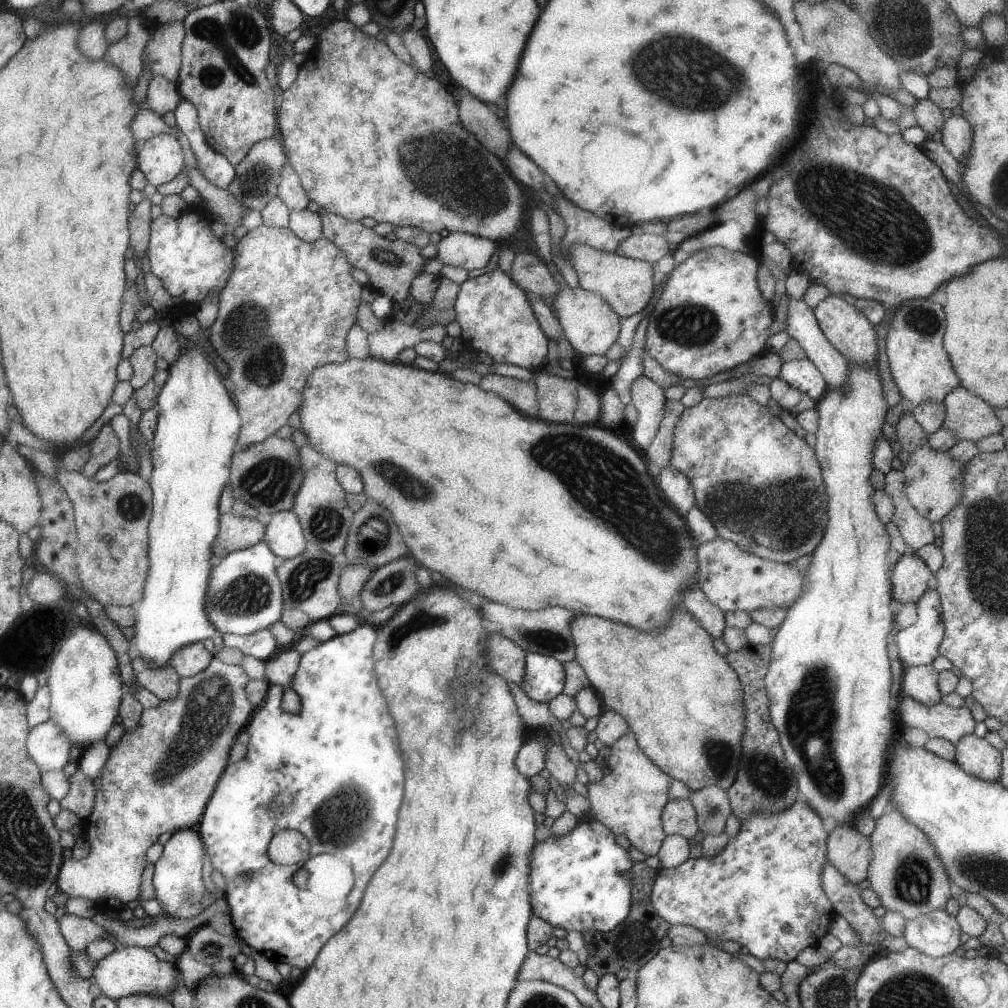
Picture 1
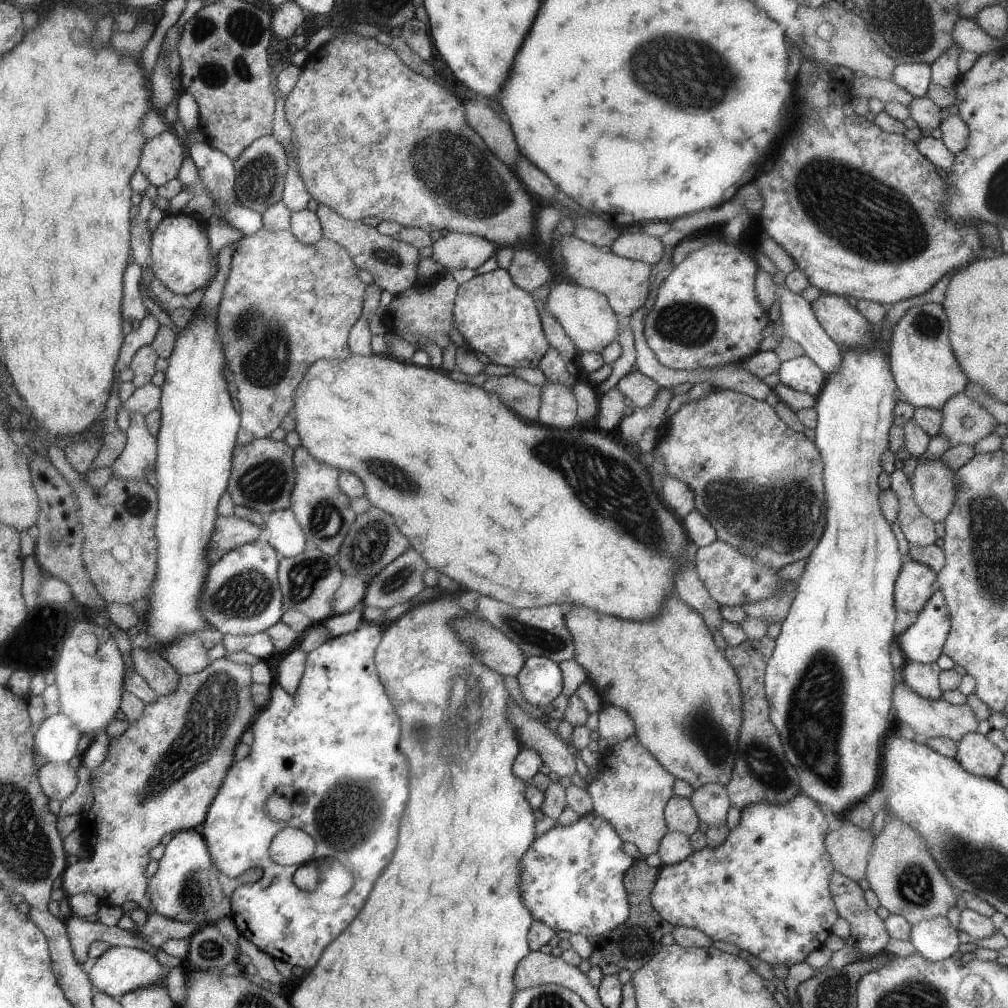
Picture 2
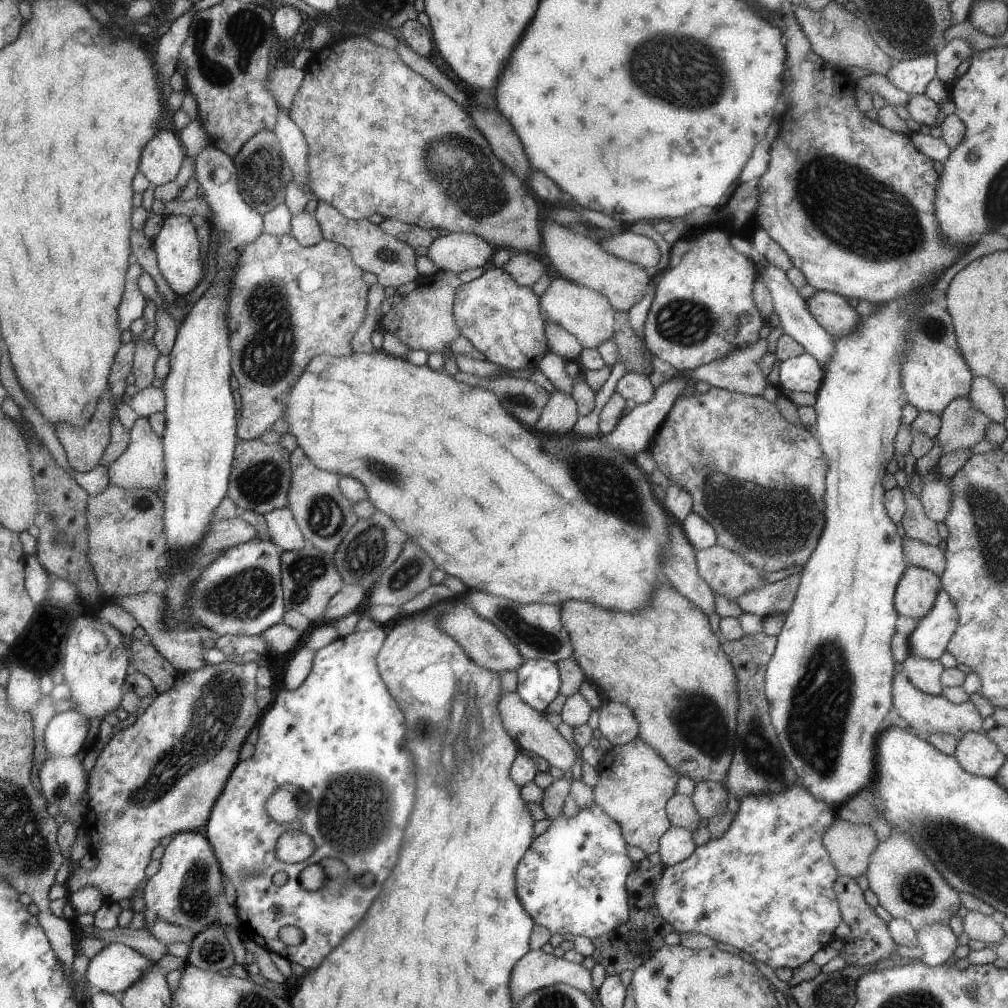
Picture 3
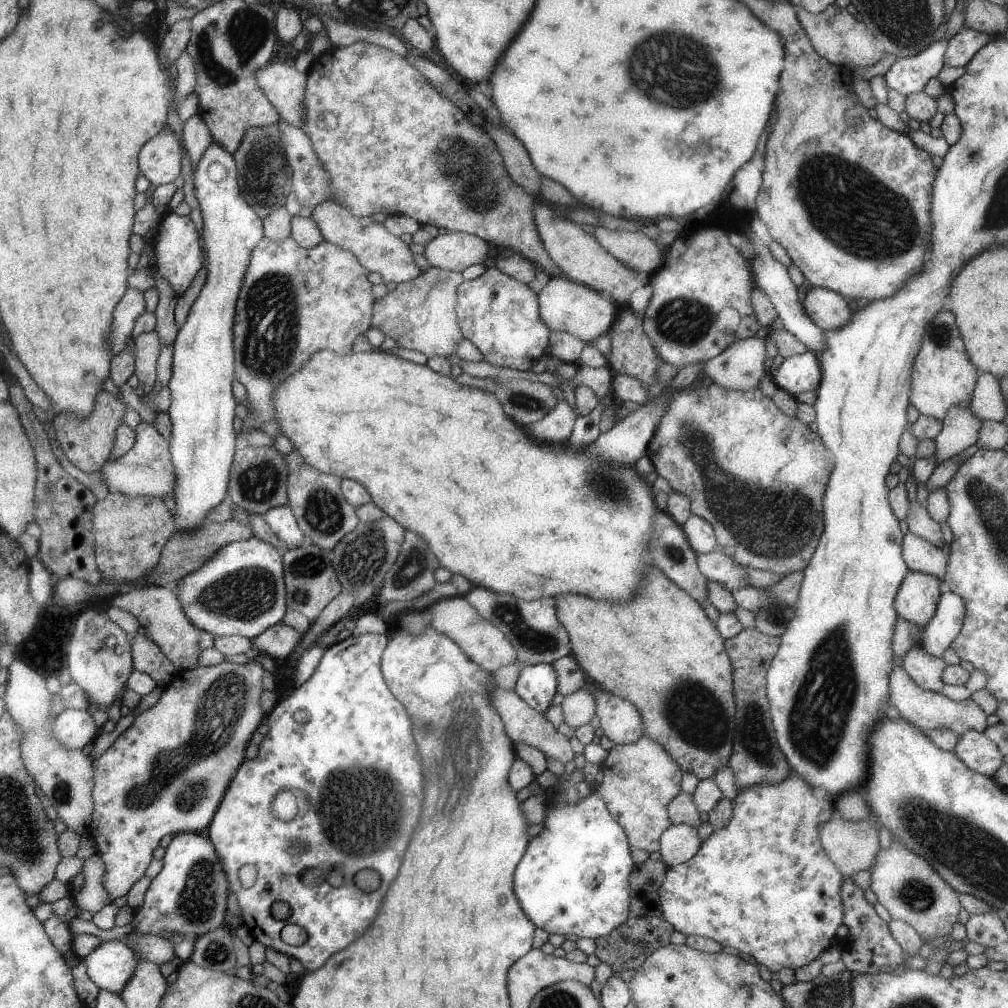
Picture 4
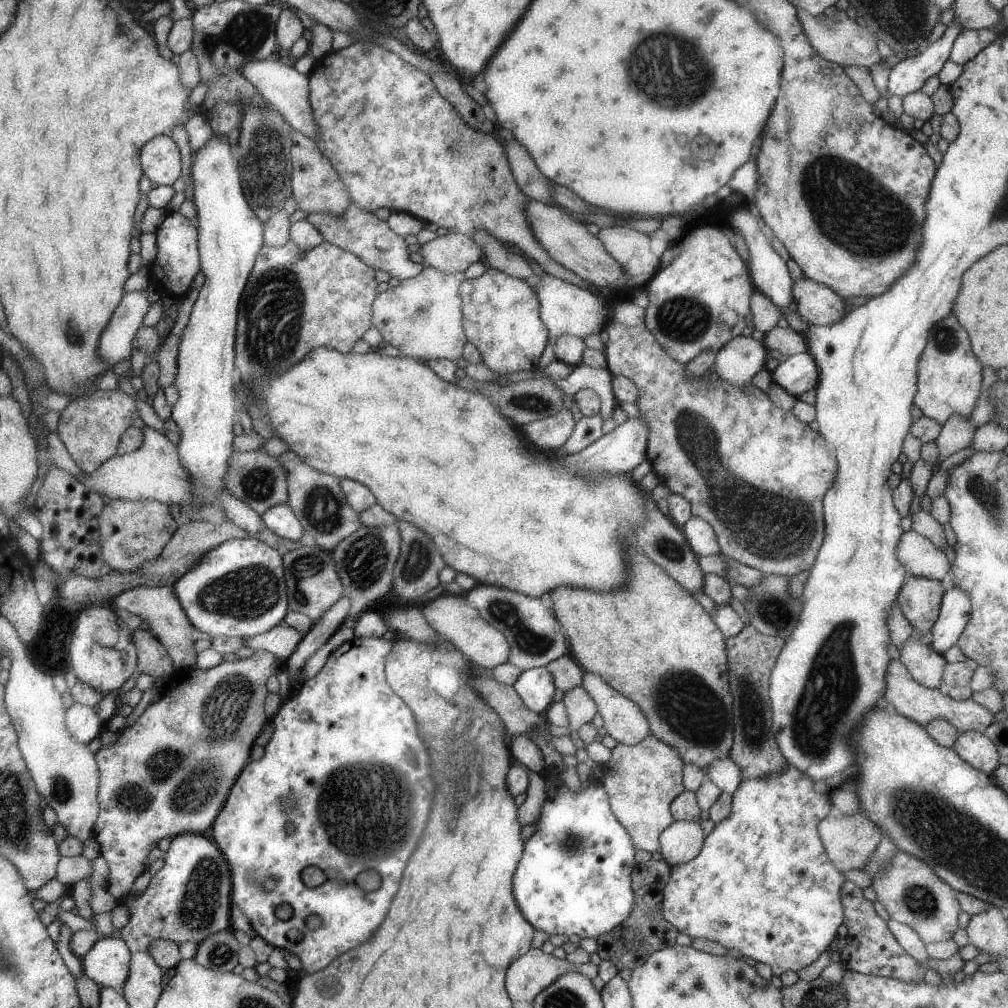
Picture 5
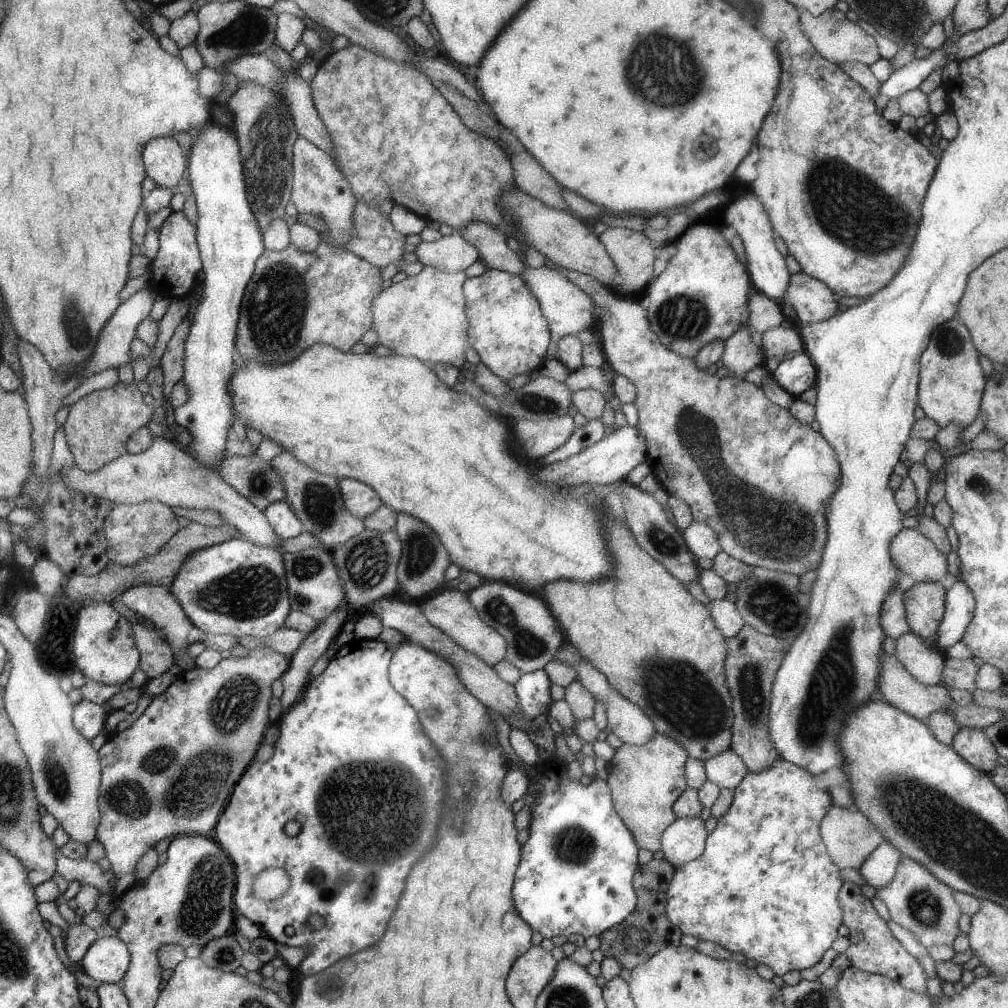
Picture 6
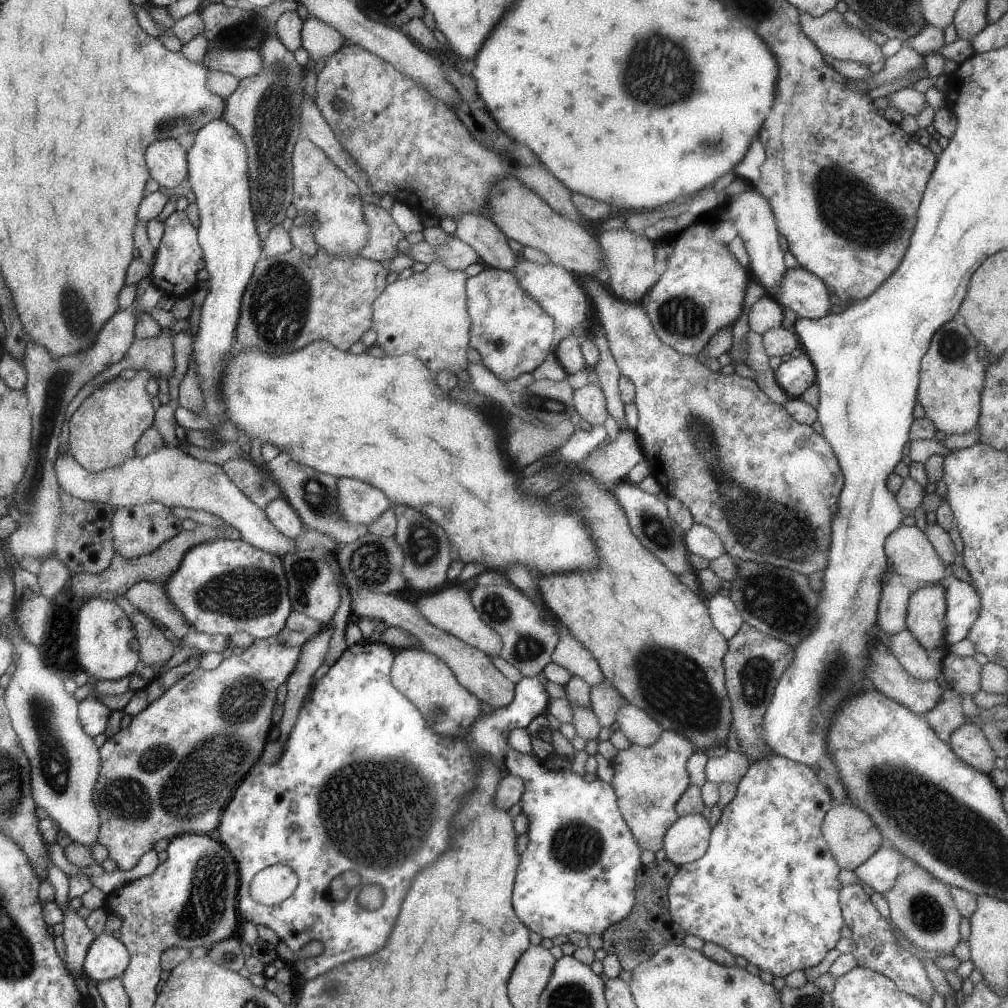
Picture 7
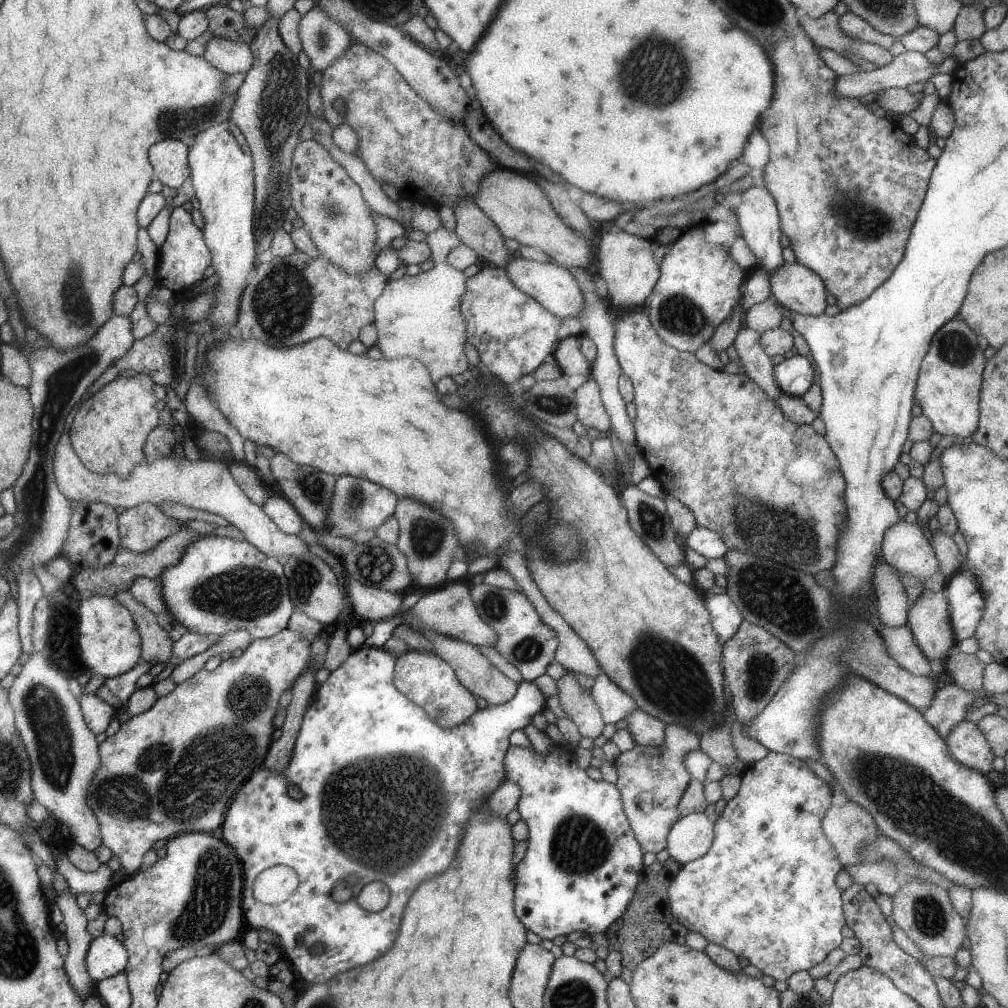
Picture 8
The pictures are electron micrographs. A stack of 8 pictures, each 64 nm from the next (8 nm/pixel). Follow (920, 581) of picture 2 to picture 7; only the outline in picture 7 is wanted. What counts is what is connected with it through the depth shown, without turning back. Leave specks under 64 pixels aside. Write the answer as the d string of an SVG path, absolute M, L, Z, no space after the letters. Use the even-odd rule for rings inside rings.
M927 586L910 593L906 612L906 629L927 651L944 653L946 589Z

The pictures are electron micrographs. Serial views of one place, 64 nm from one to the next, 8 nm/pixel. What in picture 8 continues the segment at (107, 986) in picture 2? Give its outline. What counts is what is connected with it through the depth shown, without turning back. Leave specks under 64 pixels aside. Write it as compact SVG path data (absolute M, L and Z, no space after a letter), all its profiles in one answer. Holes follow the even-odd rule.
M107 932L91 943L86 956L88 971L97 983L125 971L129 961L125 943Z

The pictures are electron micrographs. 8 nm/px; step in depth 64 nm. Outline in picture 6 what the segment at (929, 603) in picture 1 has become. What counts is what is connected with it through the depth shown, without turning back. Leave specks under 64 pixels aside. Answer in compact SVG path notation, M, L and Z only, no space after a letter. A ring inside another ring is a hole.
M955 581L945 593L945 612L939 621L932 645L943 652L963 636L973 618L975 599L973 593L961 581Z

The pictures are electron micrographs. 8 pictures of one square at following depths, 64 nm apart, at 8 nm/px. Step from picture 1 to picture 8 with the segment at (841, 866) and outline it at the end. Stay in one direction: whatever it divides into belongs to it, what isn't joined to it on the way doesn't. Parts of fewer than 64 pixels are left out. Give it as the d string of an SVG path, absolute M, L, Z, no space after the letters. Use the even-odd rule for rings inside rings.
M845 801L841 806L831 805L822 818L822 831L838 853L839 862L843 866L856 865L862 862L859 856L860 848L868 842L874 841L879 836L878 828L873 817L861 805Z

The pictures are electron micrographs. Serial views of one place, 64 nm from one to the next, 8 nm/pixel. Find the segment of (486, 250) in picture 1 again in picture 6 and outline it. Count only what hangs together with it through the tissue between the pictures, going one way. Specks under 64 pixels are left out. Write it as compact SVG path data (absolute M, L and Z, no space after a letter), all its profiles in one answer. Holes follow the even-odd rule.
M457 231L433 242L420 241L414 253L423 266L429 265L448 273L464 271L480 258L478 250Z

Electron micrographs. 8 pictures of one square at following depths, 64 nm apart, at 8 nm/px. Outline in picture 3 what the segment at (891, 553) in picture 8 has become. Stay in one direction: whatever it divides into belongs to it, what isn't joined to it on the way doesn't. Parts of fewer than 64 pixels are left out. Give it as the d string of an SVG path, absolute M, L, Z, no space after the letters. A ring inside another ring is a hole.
M907 535L903 538L903 554L906 554L908 566L927 569L938 577L946 569L944 552L937 546L925 544Z

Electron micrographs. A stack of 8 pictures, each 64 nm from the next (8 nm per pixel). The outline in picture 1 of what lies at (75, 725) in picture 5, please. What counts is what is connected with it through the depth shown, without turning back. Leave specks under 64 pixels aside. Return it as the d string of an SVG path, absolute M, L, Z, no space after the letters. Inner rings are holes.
M53 719L39 723L28 736L29 754L43 772L62 769L71 758L71 746L73 744L74 739L70 739L68 734L58 725L58 722Z

